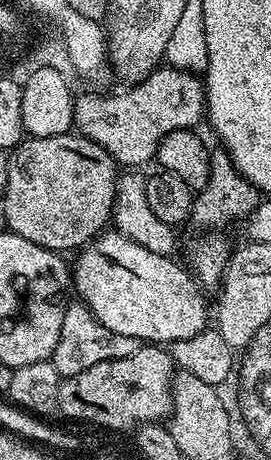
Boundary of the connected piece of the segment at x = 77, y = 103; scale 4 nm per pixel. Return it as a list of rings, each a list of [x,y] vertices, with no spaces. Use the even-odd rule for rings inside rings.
[[[161,65],[156,68],[155,71],[150,72],[146,78],[144,78],[141,83],[129,86],[128,91],[124,91],[121,95],[108,95],[103,99],[100,95],[80,95],[77,94],[75,98],[73,98],[72,104],[74,105],[74,113],[72,114],[72,125],[73,128],[79,134],[83,135],[84,138],[89,139],[90,141],[94,141],[99,147],[104,147],[106,149],[106,153],[115,161],[117,165],[124,169],[140,169],[140,166],[143,163],[152,163],[156,158],[156,150],[158,149],[158,145],[162,140],[164,140],[165,135],[169,135],[170,133],[174,133],[175,131],[186,131],[189,129],[199,128],[199,123],[202,124],[206,119],[206,104],[204,101],[204,84],[202,82],[201,76],[199,74],[193,73],[191,71],[181,71],[176,67],[172,67],[169,65]]]

